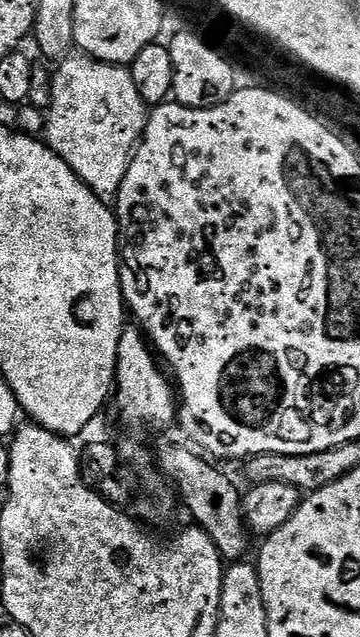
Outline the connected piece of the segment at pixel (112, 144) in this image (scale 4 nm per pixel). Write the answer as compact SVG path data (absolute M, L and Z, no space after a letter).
M69 55L55 66L54 72L51 74L53 87L53 101L46 110L48 122L44 125L43 140L49 147L57 153L68 166L70 166L81 179L90 186L90 188L101 199L115 198L116 192L122 187L122 179L126 175L126 171L132 162L132 155L137 145L140 144L140 137L144 133L144 128L148 122L149 106L144 104L142 95L138 95L138 87L134 87L134 79L131 72L122 65L107 65L105 61L97 61L95 57L87 55Z

